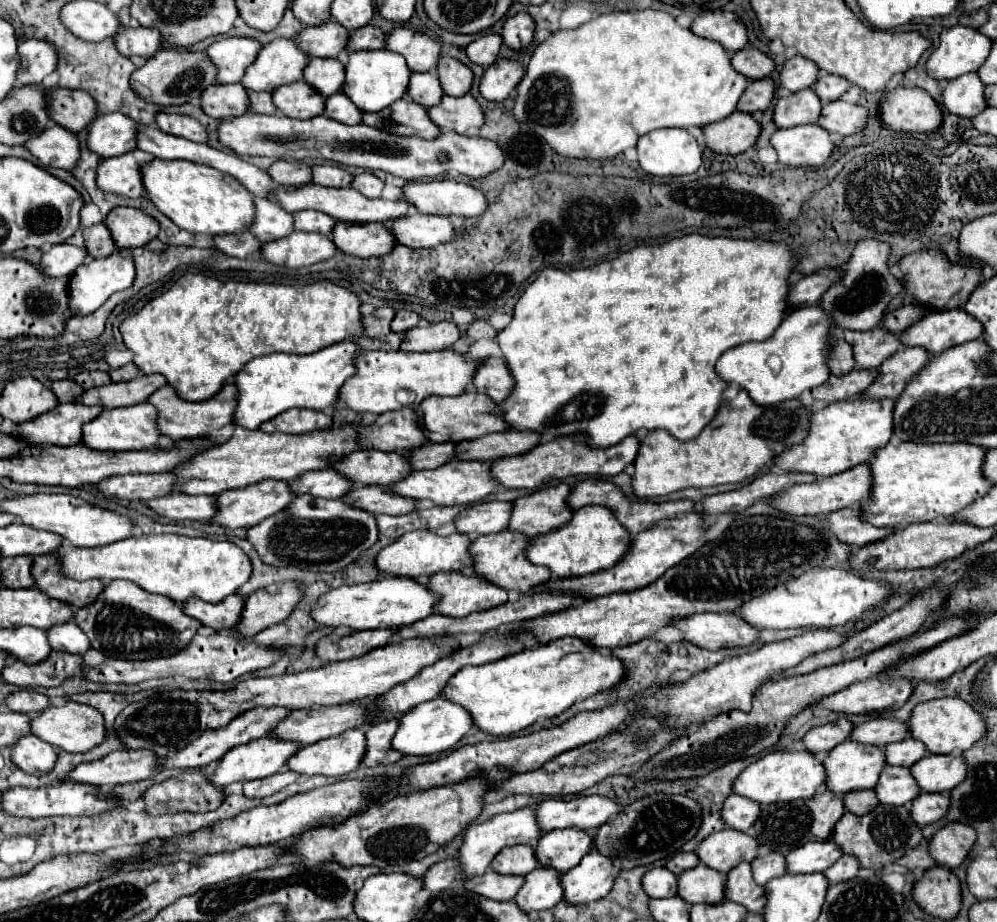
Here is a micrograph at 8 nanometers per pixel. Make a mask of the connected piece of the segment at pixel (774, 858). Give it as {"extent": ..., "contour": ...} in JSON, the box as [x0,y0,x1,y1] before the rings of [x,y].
{"extent":[750,852,786,886],"contour":[[[770,852],[764,856],[754,858],[754,862],[750,862],[752,866],[752,874],[754,874],[754,882],[758,882],[760,886],[764,886],[768,880],[786,874],[784,868],[784,856],[778,852]]]}

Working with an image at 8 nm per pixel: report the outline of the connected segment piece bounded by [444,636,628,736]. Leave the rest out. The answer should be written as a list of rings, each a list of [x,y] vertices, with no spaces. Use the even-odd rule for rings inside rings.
[[[566,636],[566,638],[558,638],[552,642],[540,644],[536,648],[526,648],[518,654],[512,654],[510,658],[502,658],[502,662],[490,662],[486,666],[466,666],[458,674],[454,674],[454,678],[448,680],[448,684],[444,688],[444,696],[450,698],[452,702],[464,706],[466,710],[470,710],[476,728],[480,728],[492,736],[510,736],[510,734],[516,734],[516,732],[524,730],[526,726],[534,724],[536,720],[560,716],[572,704],[586,700],[602,690],[614,688],[626,676],[628,676],[628,670],[620,662],[620,658],[616,658],[608,650],[600,650],[580,638]]]

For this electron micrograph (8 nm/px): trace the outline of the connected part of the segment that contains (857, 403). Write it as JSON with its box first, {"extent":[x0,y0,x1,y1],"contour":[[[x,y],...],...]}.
{"extent":[774,398,896,476],"contour":[[[856,398],[842,400],[826,406],[820,412],[814,412],[812,426],[802,444],[790,446],[784,450],[774,464],[786,472],[808,472],[816,476],[832,476],[844,470],[850,470],[856,464],[868,462],[880,446],[886,446],[892,436],[892,410],[896,400],[872,400],[872,398]]]}

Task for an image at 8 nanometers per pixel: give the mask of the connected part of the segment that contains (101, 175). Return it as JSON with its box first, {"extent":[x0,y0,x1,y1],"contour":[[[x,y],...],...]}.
{"extent":[96,150,152,198],"contour":[[[132,150],[122,156],[102,160],[96,170],[98,188],[108,194],[140,198],[144,194],[140,184],[140,166],[148,160],[152,160],[152,156],[142,150]]]}

